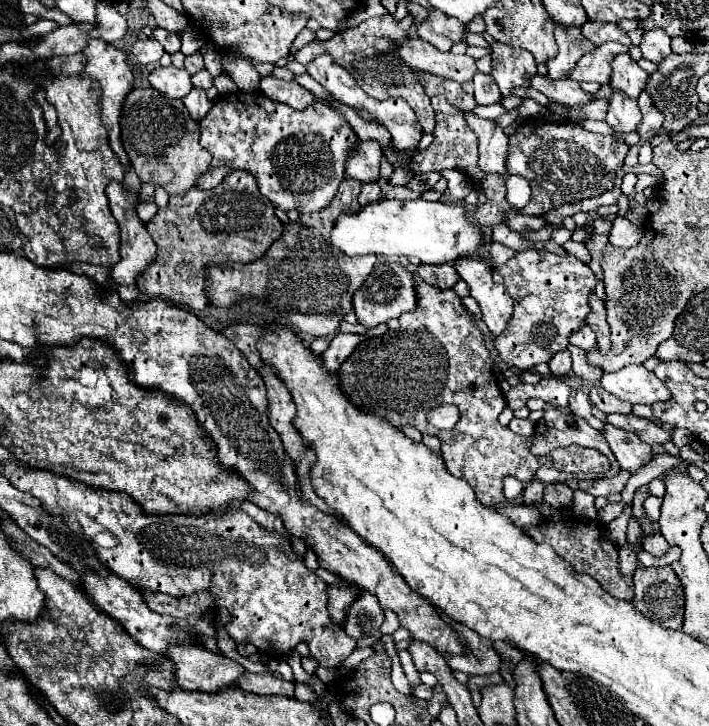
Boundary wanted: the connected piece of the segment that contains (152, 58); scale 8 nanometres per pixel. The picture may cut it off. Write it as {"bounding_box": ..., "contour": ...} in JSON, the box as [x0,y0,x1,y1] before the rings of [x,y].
{"bounding_box":[131,38,163,64],"contour":[[[147,38],[147,40],[137,40],[131,46],[133,56],[141,62],[141,64],[151,64],[151,62],[159,62],[159,58],[163,56],[163,46],[155,40],[155,38]]]}

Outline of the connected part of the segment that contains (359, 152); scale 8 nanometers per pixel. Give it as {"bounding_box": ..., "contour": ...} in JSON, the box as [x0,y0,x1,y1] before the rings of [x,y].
{"bounding_box":[345,140,381,182],"contour":[[[357,140],[355,150],[347,158],[345,172],[359,182],[379,180],[379,162],[381,162],[381,146],[377,140]]]}

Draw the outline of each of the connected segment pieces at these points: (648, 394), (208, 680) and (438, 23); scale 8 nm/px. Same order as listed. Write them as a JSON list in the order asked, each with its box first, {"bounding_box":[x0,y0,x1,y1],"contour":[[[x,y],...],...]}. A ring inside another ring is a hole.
[{"bounding_box":[601,366,671,404],"contour":[[[625,366],[617,372],[603,374],[601,386],[615,398],[631,404],[653,404],[671,398],[661,380],[645,370],[645,366]]]},{"bounding_box":[165,644,245,692],"contour":[[[177,644],[167,650],[165,658],[171,660],[175,680],[183,690],[219,692],[221,688],[231,686],[245,672],[241,664],[205,648]]]},{"bounding_box":[417,10,465,52],"contour":[[[429,10],[427,20],[417,26],[417,36],[435,46],[439,52],[449,52],[453,42],[463,38],[463,32],[465,26],[459,20],[451,20],[451,16],[445,16],[439,10]]]}]

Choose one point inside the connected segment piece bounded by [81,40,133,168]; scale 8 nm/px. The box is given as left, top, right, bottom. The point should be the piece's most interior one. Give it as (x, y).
(104, 63)

